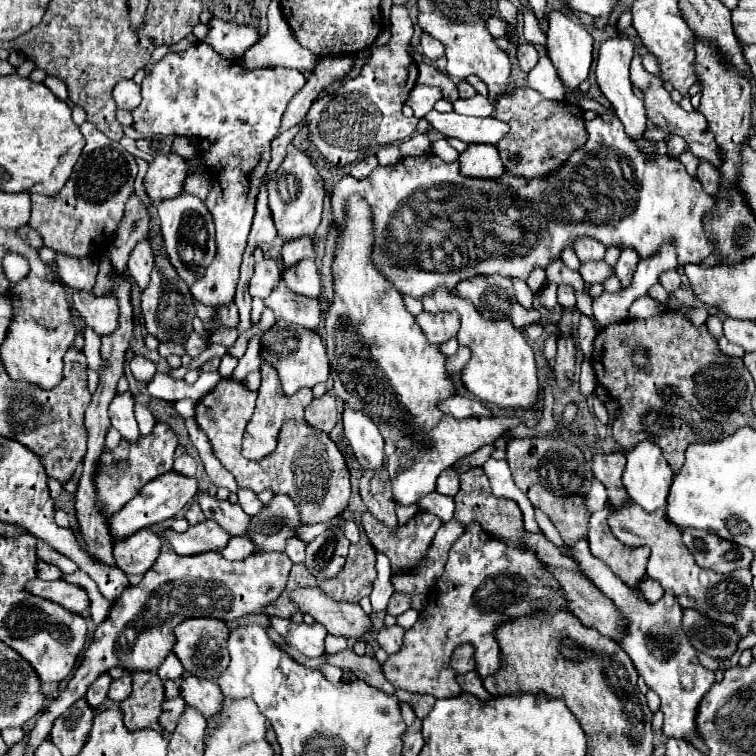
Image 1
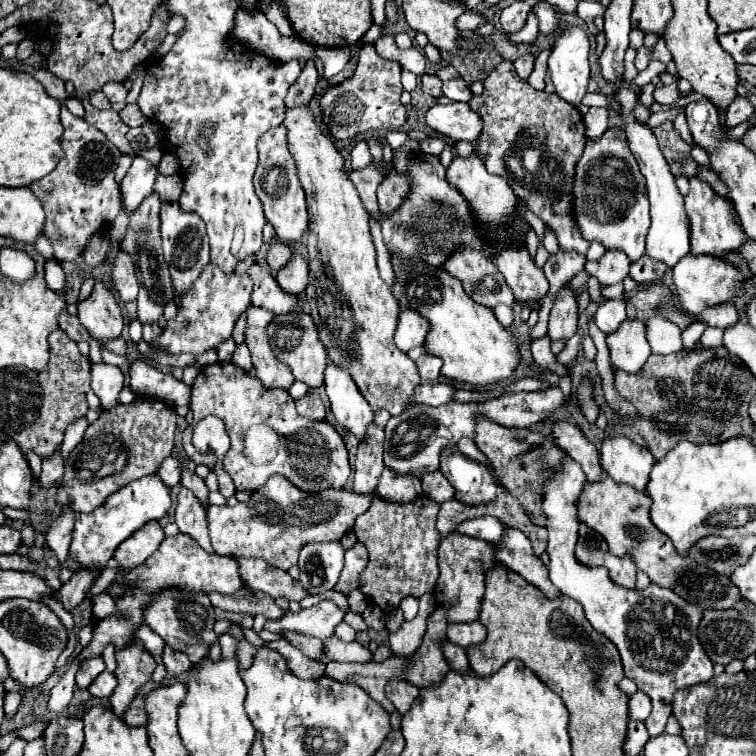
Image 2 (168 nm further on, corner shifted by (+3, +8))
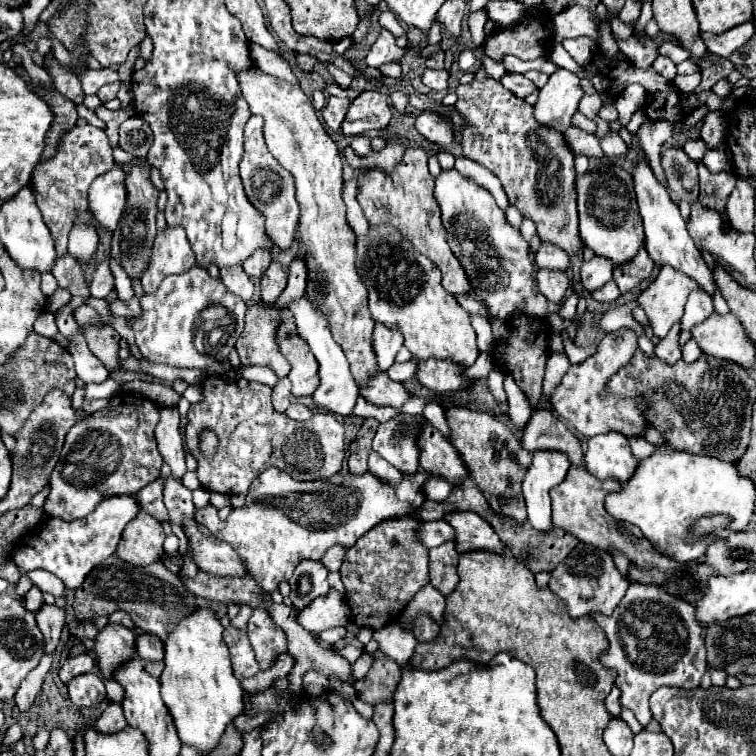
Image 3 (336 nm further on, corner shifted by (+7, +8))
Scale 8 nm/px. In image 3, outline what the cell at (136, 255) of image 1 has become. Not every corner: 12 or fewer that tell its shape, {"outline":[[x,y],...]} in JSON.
{"outline":[[108,261],[92,275],[92,297],[106,299],[114,291],[114,275]]}

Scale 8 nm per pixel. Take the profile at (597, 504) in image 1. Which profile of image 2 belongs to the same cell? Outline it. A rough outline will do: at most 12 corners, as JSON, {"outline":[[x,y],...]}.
{"outline":[[586,477],[542,485],[548,577],[620,651],[660,735],[682,687],[714,677],[704,609],[624,589],[574,557]]}

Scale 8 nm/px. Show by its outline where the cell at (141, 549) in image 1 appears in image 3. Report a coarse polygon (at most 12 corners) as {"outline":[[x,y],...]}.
{"outline":[[140,511],[116,555],[150,565],[164,555],[162,523]]}

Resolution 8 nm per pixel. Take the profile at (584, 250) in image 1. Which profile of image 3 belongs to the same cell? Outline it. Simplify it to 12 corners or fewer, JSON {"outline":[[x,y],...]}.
{"outline":[[478,69],[462,151],[544,243],[582,251],[574,153]]}

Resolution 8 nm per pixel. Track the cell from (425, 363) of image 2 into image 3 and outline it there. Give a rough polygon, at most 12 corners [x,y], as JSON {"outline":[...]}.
{"outline":[[394,363],[386,373],[404,383],[416,377],[418,363]]}

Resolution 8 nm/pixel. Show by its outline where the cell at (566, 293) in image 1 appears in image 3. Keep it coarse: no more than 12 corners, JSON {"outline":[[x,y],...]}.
{"outline":[[436,177],[450,249],[492,319],[546,315],[530,243],[490,191]]}

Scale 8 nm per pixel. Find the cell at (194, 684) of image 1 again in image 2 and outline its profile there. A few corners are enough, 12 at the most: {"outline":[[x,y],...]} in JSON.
{"outline":[[164,647],[160,661],[172,675],[190,671],[182,651]]}

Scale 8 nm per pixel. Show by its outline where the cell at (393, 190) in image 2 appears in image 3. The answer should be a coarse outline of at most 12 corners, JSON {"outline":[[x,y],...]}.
{"outline":[[408,147],[388,175],[370,169],[358,201],[442,271],[452,295],[472,281],[450,251],[428,155]]}

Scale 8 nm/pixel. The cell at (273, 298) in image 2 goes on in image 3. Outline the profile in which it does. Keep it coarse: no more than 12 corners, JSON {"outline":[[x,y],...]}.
{"outline":[[242,265],[220,269],[222,283],[246,303],[258,287]]}

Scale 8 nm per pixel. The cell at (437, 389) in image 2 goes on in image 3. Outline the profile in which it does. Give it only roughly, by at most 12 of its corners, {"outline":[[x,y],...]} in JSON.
{"outline":[[388,373],[370,379],[360,395],[396,409],[414,397]]}

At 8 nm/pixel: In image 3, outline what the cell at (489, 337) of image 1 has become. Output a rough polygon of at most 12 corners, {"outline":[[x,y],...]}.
{"outline":[[392,227],[358,237],[370,315],[414,359],[468,369],[470,313]]}

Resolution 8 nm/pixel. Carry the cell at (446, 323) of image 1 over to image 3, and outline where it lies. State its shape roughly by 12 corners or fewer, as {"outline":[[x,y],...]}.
{"outline":[[374,327],[378,367],[388,371],[404,345],[398,327]]}

